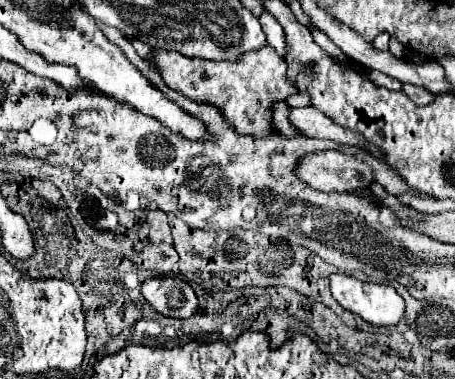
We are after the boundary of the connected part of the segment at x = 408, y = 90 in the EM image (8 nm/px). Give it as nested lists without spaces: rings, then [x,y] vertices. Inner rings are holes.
[[[405,84],[405,86],[403,86],[403,92],[405,92],[415,104],[429,104],[429,102],[433,102],[433,98],[437,98],[435,94],[429,94],[429,90],[419,88],[419,86],[413,86],[413,84]]]

